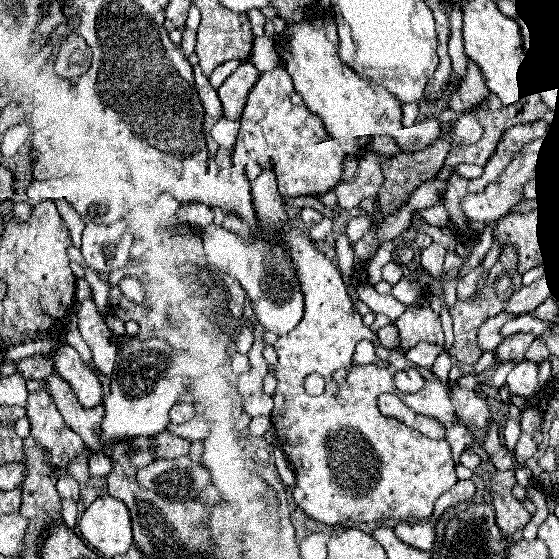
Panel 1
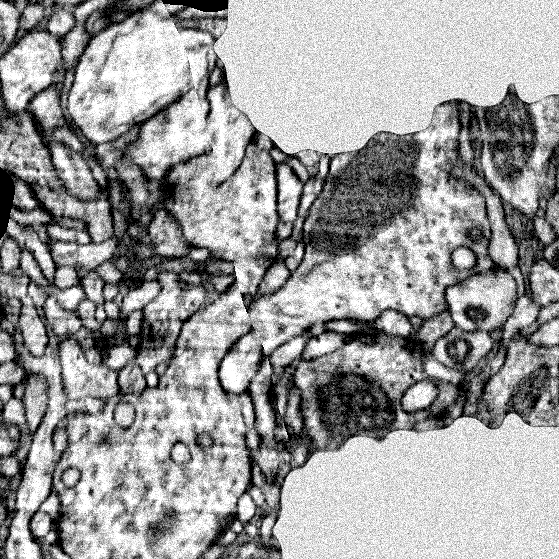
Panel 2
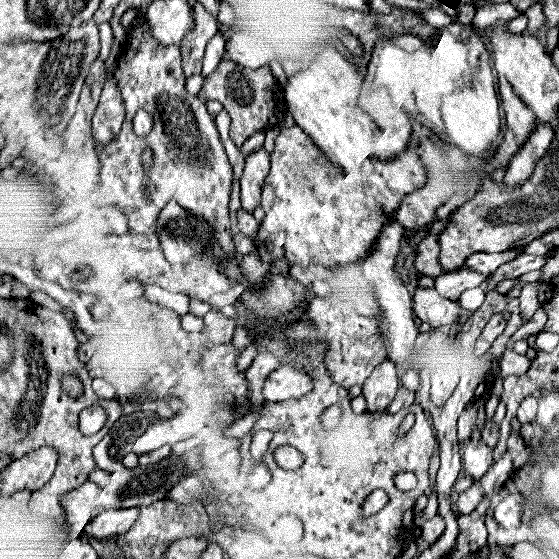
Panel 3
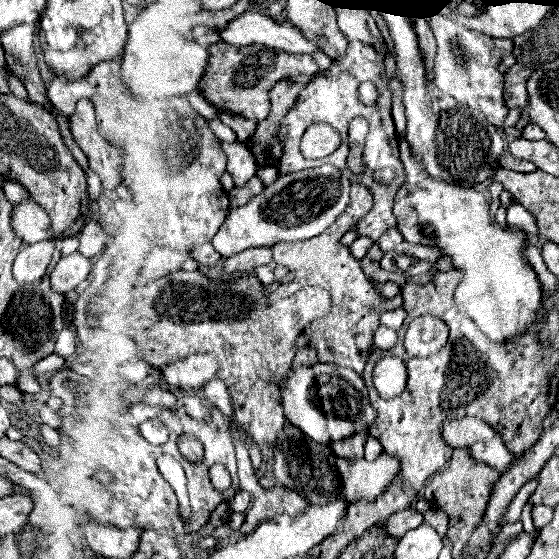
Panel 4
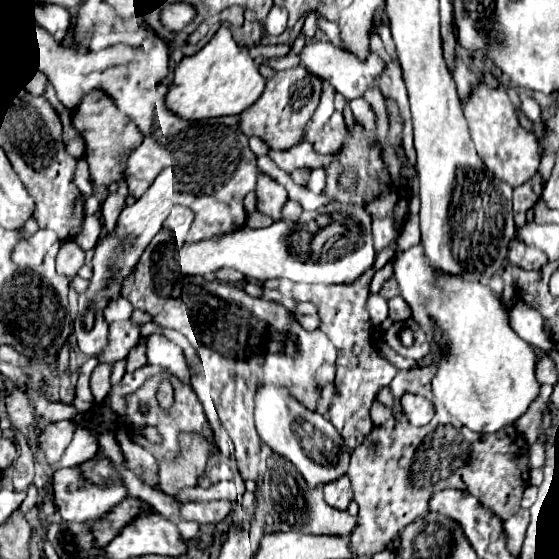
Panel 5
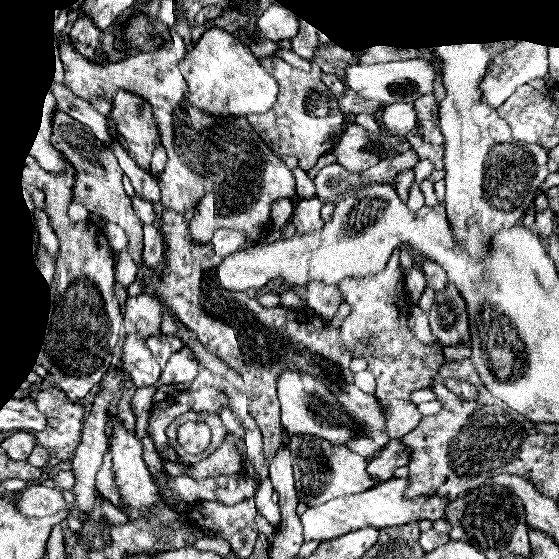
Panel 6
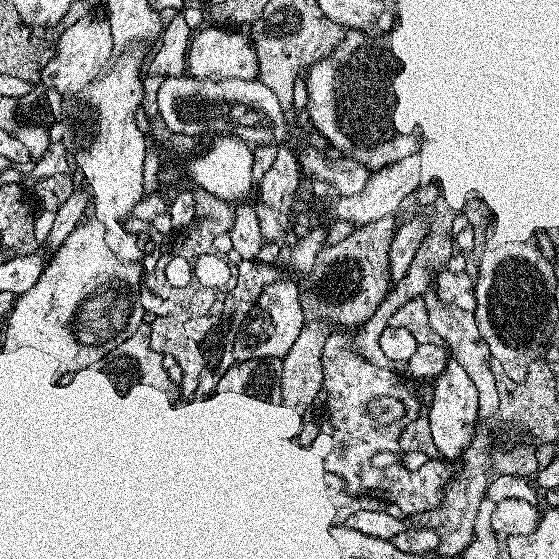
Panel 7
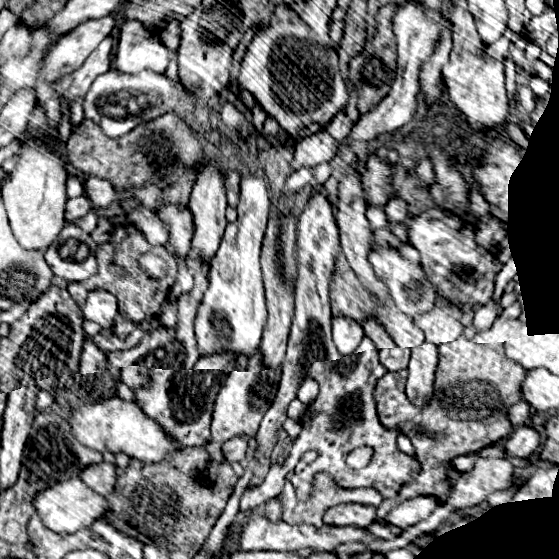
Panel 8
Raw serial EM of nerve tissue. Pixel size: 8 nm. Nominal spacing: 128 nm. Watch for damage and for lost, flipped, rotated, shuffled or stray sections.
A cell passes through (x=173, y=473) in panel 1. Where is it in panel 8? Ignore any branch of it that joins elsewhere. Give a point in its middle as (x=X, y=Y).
(x=100, y=478)

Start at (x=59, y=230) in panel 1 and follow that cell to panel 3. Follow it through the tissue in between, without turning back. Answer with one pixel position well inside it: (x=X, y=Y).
(x=5, y=417)

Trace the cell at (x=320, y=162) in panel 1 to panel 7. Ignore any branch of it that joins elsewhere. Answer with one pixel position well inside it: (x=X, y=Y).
(x=370, y=95)

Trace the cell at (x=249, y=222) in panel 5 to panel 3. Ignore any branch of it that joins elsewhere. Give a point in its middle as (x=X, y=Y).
(x=246, y=223)

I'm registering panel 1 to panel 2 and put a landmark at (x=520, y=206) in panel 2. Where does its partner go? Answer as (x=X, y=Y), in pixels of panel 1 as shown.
(x=12, y=109)

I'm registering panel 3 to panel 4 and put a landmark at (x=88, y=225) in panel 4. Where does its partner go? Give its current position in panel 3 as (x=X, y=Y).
(x=427, y=268)

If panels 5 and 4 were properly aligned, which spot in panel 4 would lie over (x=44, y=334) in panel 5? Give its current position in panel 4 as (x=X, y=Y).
(x=36, y=343)

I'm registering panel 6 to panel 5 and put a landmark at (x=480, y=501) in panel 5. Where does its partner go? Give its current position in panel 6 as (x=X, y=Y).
(x=536, y=485)

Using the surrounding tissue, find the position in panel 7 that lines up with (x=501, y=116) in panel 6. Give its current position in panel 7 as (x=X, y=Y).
(x=102, y=48)

